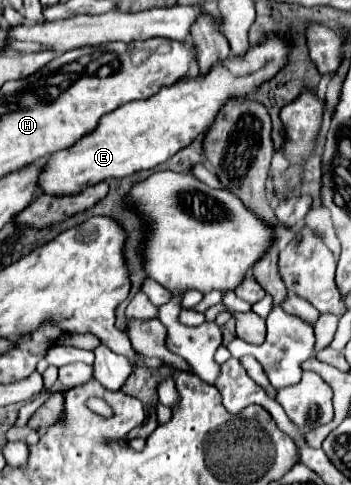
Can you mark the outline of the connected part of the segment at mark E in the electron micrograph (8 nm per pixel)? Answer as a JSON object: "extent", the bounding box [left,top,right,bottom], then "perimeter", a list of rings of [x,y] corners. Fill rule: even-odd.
{"extent":[39,38,287,194],"perimeter":[[[267,38],[267,42],[261,42],[255,48],[249,48],[249,52],[241,58],[229,58],[225,62],[217,62],[207,76],[187,76],[173,86],[161,88],[159,94],[147,98],[147,100],[135,100],[129,104],[123,104],[121,108],[113,110],[111,114],[105,114],[99,120],[99,126],[81,138],[81,142],[75,142],[71,150],[57,150],[51,154],[43,166],[43,174],[39,174],[39,190],[41,194],[79,194],[79,190],[85,190],[87,186],[93,186],[95,182],[103,182],[107,178],[123,178],[139,170],[151,170],[157,164],[163,164],[169,160],[175,152],[189,146],[199,134],[203,134],[213,118],[217,116],[219,108],[227,102],[227,98],[235,96],[249,96],[257,86],[261,86],[265,80],[273,78],[283,66],[287,64],[287,46],[279,38]]]}

